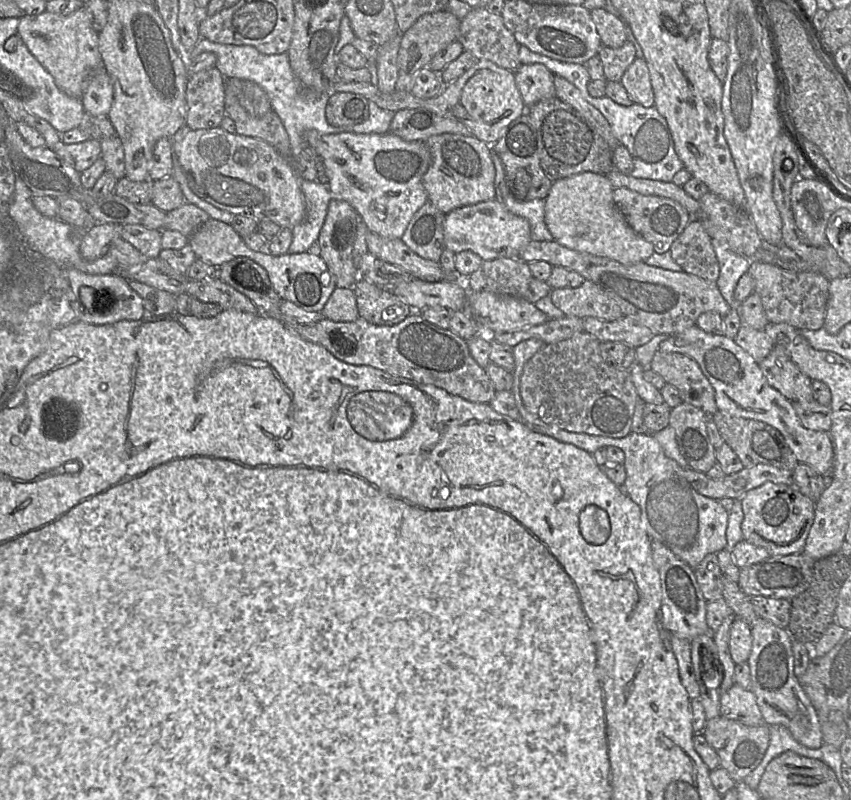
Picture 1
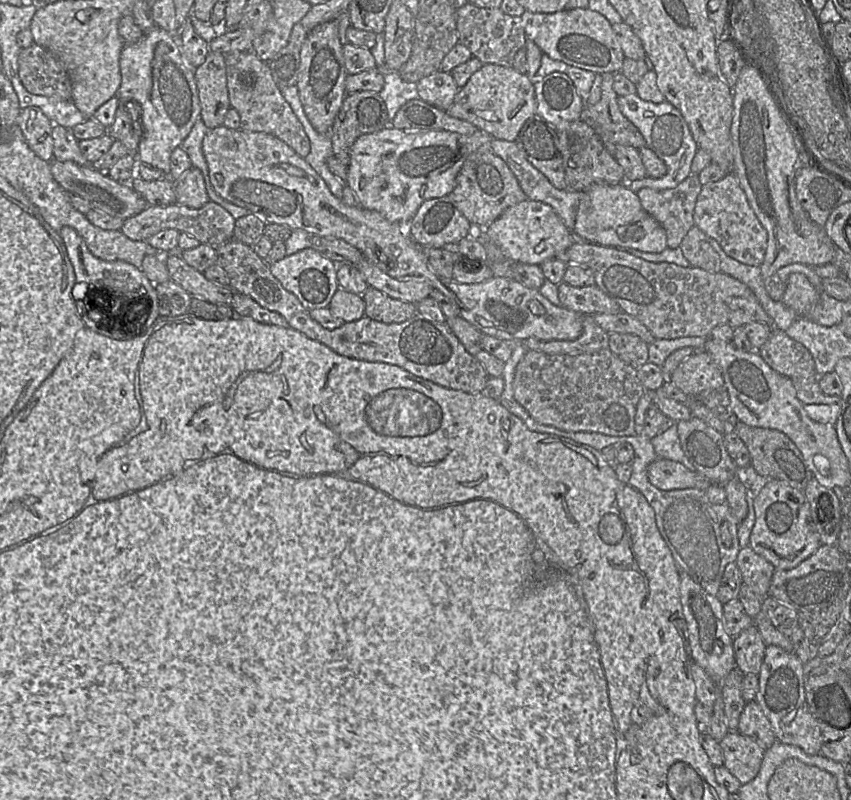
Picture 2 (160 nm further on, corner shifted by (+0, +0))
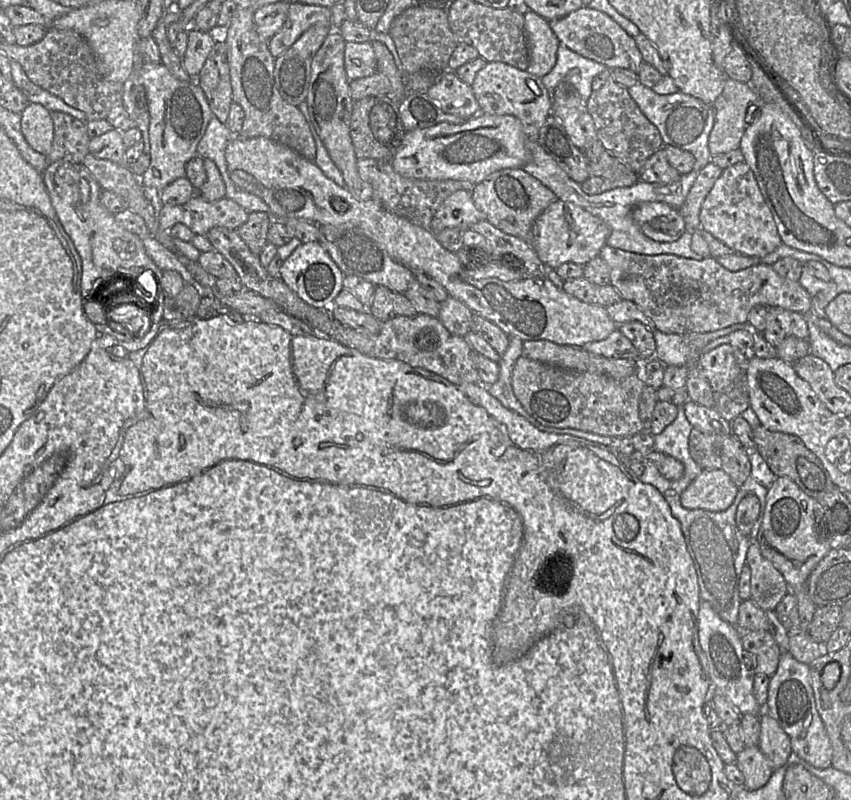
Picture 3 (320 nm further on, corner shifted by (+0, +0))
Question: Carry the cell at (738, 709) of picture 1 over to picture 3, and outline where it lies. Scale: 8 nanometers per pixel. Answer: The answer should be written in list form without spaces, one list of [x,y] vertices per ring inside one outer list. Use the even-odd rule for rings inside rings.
[[[763,713],[760,718],[758,748],[768,759],[773,769],[782,767],[792,753],[790,739],[779,723]]]

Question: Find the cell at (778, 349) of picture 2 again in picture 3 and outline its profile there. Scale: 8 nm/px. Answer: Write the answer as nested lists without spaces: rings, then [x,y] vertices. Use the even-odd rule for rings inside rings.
[[[767,307],[765,340],[773,347],[785,338],[795,336],[809,342],[808,323],[802,313],[780,307]]]

